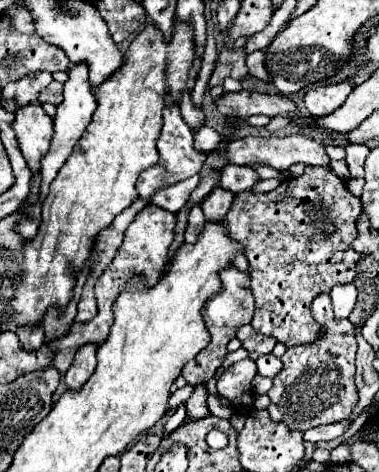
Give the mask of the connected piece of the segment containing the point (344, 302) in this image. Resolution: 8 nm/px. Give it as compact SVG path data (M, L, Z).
M353 283L333 287L331 305L333 305L333 313L337 317L349 317L349 313L355 307L355 301L357 301L357 289Z

